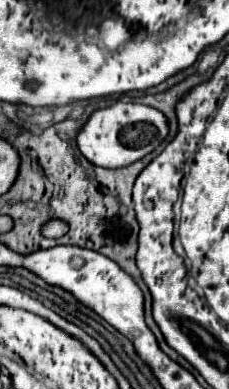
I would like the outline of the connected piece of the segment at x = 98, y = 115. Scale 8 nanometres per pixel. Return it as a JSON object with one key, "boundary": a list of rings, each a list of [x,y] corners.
{"boundary":[[[117,101],[105,109],[97,109],[85,121],[85,125],[77,131],[75,143],[81,155],[97,167],[127,167],[153,149],[165,139],[167,135],[167,119],[161,111],[141,105],[141,103],[123,103]]]}

